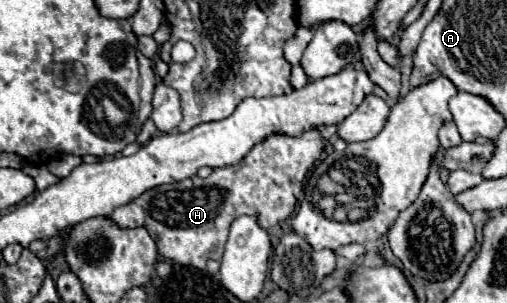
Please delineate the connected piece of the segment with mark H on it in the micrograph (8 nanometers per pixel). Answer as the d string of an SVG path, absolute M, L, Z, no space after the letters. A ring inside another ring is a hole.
M319 128L305 130L299 136L271 134L263 142L255 144L239 164L215 168L207 178L191 176L191 178L185 178L181 182L171 182L171 184L163 184L163 186L157 186L153 190L147 190L145 194L141 194L133 202L119 206L111 214L111 218L121 228L145 226L147 232L151 234L151 238L155 240L159 254L163 258L179 262L183 266L193 266L193 268L203 270L207 258L221 260L223 246L225 246L227 234L229 234L229 226L235 218L239 218L243 214L261 214L263 216L263 228L267 228L267 230L271 226L279 224L281 220L285 220L295 210L295 204L297 204L293 186L301 184L301 180L307 176L309 168L315 164L315 160L321 156L321 152L323 152L323 138L319 134Z

